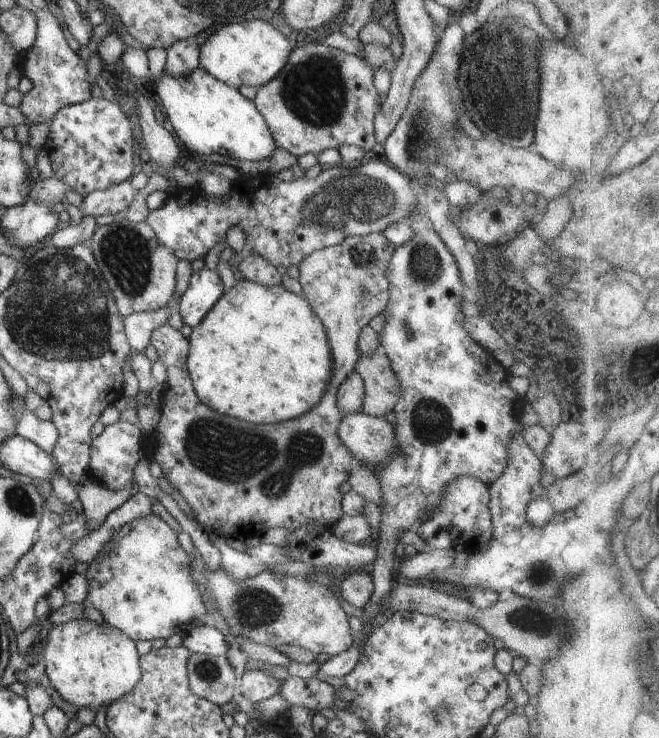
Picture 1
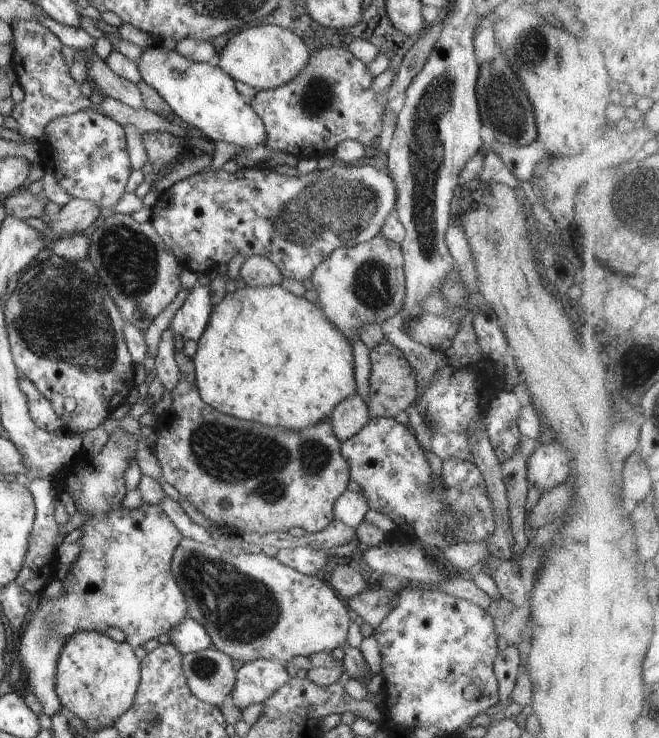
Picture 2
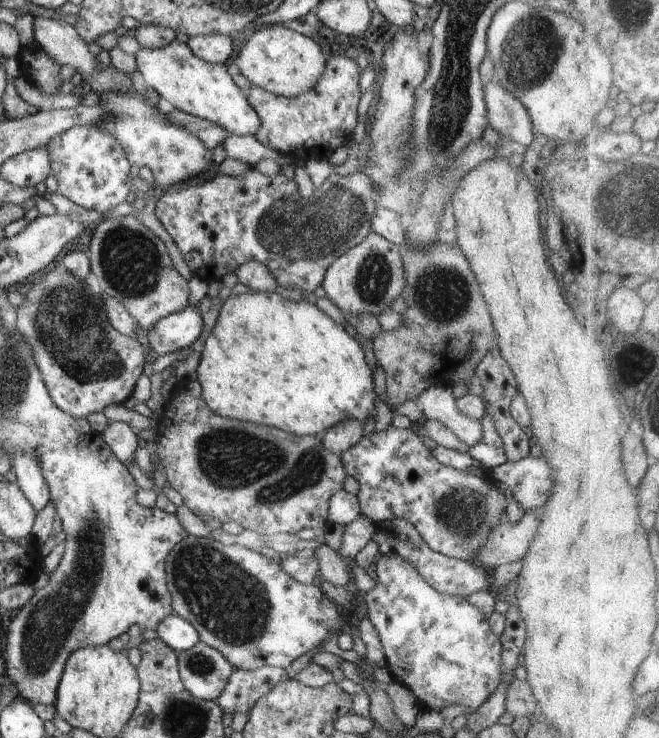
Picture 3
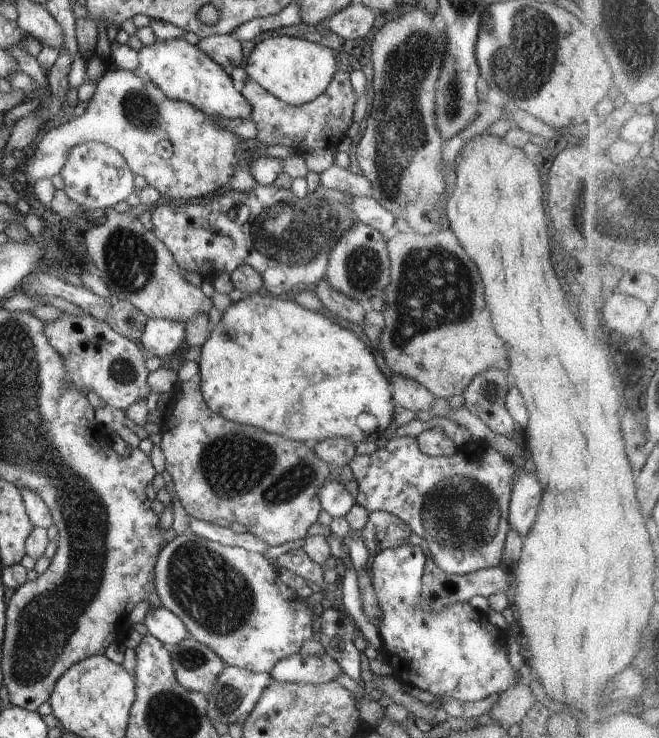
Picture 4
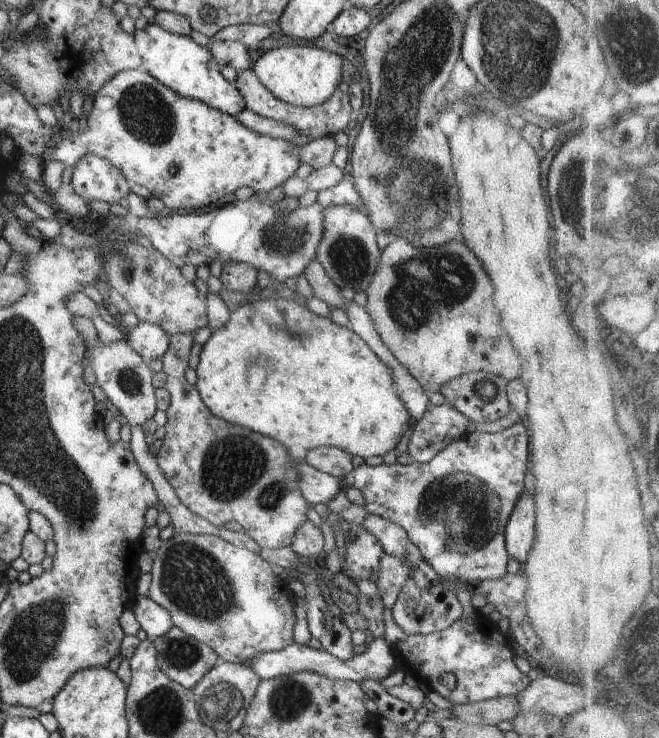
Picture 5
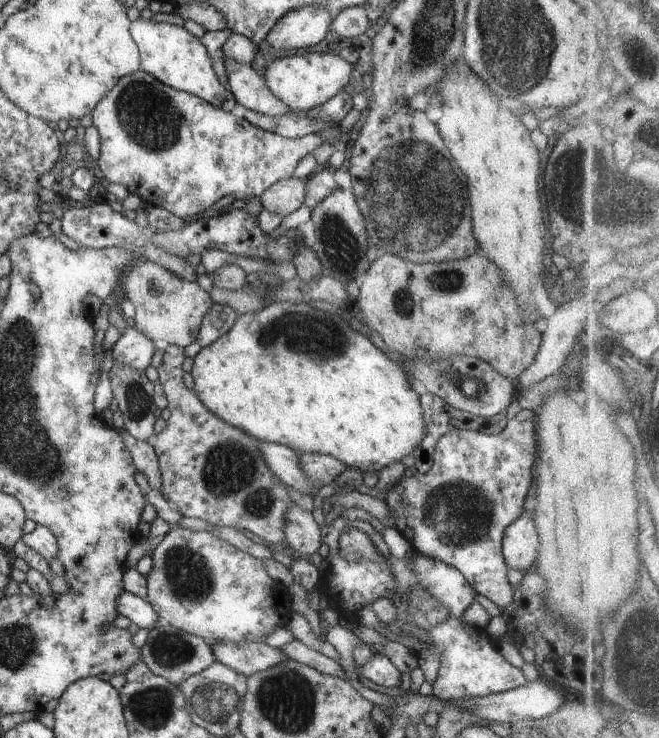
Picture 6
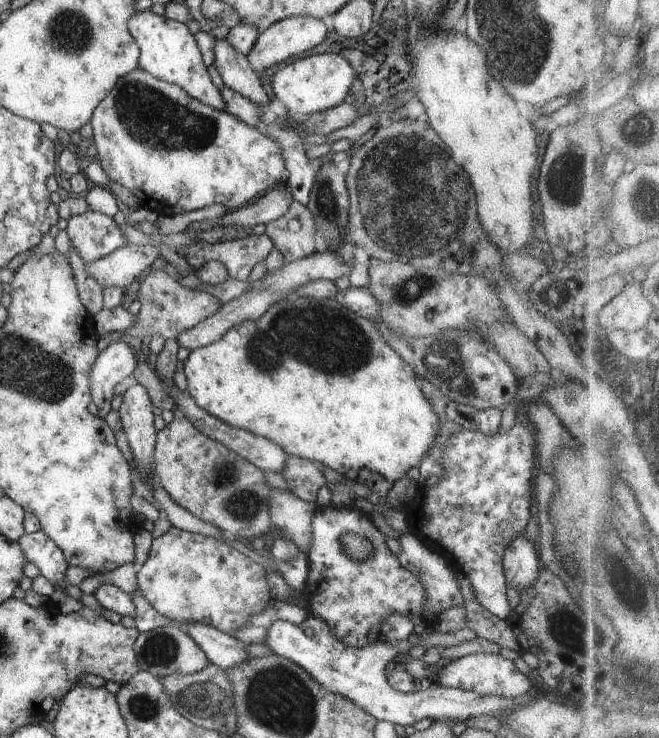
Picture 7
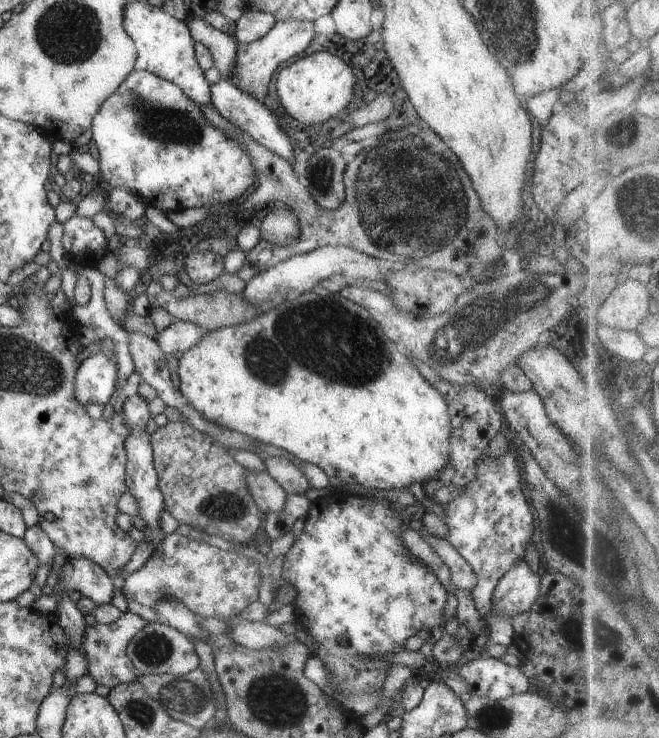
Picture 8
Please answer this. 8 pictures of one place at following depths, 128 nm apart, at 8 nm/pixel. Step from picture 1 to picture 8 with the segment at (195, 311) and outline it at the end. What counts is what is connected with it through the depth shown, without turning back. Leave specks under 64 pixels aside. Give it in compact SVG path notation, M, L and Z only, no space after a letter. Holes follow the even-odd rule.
M96 353L86 357L76 370L74 388L76 398L82 406L88 404L106 404L116 390L118 382L118 363L114 358Z

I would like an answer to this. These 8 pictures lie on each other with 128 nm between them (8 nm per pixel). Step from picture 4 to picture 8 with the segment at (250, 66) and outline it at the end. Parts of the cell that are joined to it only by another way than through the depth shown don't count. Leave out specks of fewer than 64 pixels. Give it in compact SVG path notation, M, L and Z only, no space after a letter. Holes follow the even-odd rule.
M317 51L300 58L297 62L286 66L276 80L278 98L283 108L292 118L296 118L306 126L322 126L332 118L339 118L356 94L354 92L356 79L350 66L330 52Z

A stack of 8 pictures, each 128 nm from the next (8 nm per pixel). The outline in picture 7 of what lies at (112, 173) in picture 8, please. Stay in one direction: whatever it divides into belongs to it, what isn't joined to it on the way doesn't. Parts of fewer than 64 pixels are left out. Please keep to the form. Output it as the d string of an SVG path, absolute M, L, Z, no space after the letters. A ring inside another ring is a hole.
M140 67L129 72L118 81L118 84L110 90L106 95L106 98L103 98L102 102L94 109L89 123L92 125L93 129L92 140L94 140L94 144L98 151L98 160L100 160L101 167L108 178L112 180L112 182L118 182L118 184L122 184L124 188L128 188L128 190L132 191L132 194L134 194L138 200L139 206L155 210L159 215L183 215L185 212L192 212L192 210L205 208L212 204L222 204L231 211L244 206L245 203L264 194L277 184L282 186L286 183L288 178L286 162L284 162L284 158L282 158L282 148L278 146L276 140L266 138L266 134L258 132L256 128L252 128L251 126L248 126L248 124L244 124L244 122L240 122L238 118L230 116L227 112L214 110L213 108L210 108L210 106L202 104L202 102L192 98L189 94L186 94L186 91L182 90L180 86L170 84L170 82L164 80L158 80L158 78L154 78L152 74L142 70Z

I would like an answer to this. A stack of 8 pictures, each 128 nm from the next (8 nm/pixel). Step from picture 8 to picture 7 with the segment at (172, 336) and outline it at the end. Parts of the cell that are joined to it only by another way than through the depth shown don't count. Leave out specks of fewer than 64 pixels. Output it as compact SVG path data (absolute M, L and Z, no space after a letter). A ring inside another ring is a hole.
M330 250L323 252L317 251L312 256L304 256L300 260L292 260L292 262L285 261L284 264L276 269L274 272L266 272L260 280L256 280L253 286L250 286L248 292L244 292L242 296L230 300L230 302L224 303L216 314L209 316L206 320L198 322L196 326L184 330L176 342L178 342L179 348L186 348L190 351L196 350L212 344L217 340L220 340L230 328L237 324L242 324L244 321L260 318L272 304L288 299L291 295L294 295L294 290L298 290L300 286L304 286L306 282L310 280L331 280L336 281L341 276L349 276L351 270L356 266L355 260L344 264L336 254L332 254Z

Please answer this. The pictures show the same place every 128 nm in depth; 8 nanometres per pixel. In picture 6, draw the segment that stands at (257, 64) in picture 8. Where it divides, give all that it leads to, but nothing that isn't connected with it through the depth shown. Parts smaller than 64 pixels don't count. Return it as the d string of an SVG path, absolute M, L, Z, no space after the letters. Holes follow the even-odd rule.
M301 6L284 14L269 30L265 41L277 50L310 48L326 38L331 22L326 8Z

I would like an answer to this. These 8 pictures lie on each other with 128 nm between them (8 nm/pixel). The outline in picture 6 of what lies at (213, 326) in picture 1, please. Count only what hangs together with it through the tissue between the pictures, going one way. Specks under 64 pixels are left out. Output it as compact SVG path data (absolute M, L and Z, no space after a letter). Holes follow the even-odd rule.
M272 302L267 304L262 310L238 315L238 320L234 326L213 342L210 346L201 348L194 356L194 364L190 374L194 379L194 392L199 396L200 402L213 412L219 419L235 426L245 433L252 435L259 441L278 443L293 448L298 455L301 453L314 453L336 458L350 468L360 470L363 474L374 472L379 473L382 468L400 462L402 458L412 454L416 446L424 438L424 410L420 402L419 394L412 388L410 378L407 378L405 370L396 362L392 361L387 353L378 349L369 338L359 330L353 328L352 324L338 314L324 312L316 309L308 303ZM306 336L320 336L318 348L308 346Z

